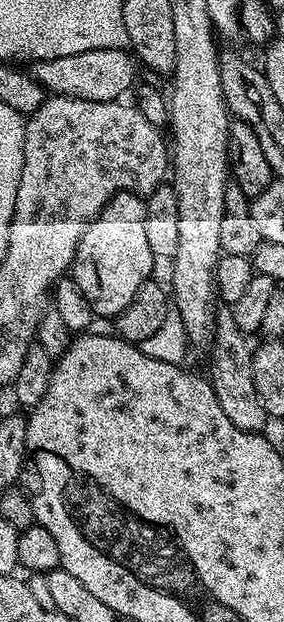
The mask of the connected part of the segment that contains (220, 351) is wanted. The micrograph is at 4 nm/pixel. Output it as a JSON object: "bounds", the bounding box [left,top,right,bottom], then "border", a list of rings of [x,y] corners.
{"bounds":[208,308,268,433],"border":[[[219,308],[214,319],[214,340],[208,349],[210,352],[208,380],[216,391],[216,399],[224,415],[228,415],[228,419],[232,419],[236,427],[249,433],[257,433],[265,430],[268,418],[260,403],[260,395],[256,395],[256,379],[252,379],[254,349],[246,341],[249,341],[247,334],[242,333],[240,327],[236,327],[233,308]]]}

